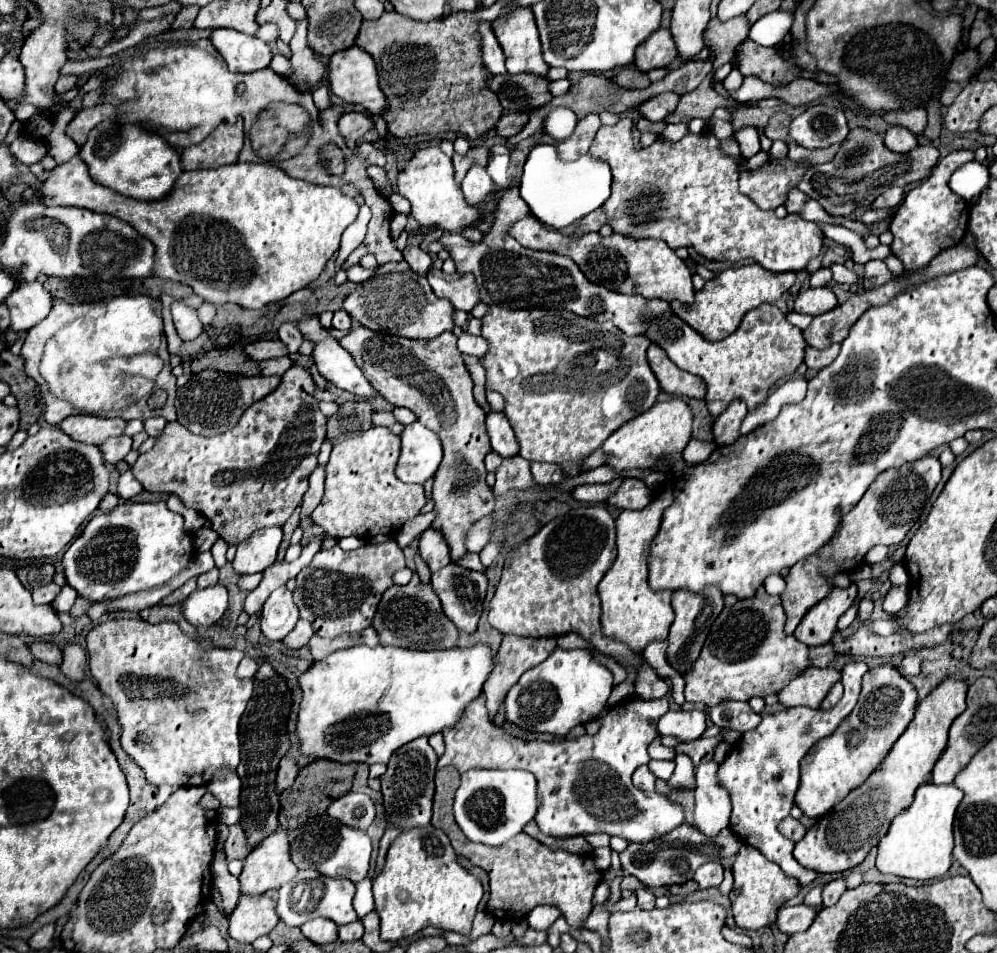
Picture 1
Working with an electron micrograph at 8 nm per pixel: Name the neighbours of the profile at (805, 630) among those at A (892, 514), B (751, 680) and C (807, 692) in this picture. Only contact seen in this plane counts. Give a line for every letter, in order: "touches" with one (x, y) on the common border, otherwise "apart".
A: touches (810, 608)
B: touches (801, 641)
C: apart

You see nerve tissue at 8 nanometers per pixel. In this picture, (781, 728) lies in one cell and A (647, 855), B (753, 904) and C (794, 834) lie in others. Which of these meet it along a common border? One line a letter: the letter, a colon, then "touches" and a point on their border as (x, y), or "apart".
A: touches (736, 833)
B: touches (773, 861)
C: touches (781, 832)

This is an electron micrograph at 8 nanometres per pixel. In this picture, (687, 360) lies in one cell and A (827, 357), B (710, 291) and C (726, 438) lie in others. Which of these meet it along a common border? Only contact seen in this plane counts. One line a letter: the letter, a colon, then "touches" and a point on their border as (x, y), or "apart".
A: touches (804, 353)
B: touches (723, 338)
C: touches (730, 404)

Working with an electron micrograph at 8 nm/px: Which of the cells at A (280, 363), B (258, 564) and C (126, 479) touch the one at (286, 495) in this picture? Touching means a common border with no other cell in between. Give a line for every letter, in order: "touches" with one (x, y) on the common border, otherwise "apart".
A: touches (288, 368)
B: touches (258, 529)
C: touches (137, 479)

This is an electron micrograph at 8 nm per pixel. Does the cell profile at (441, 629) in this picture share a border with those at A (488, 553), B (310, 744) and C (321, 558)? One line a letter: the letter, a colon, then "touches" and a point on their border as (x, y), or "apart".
A: apart
B: touches (417, 649)
C: touches (378, 604)

